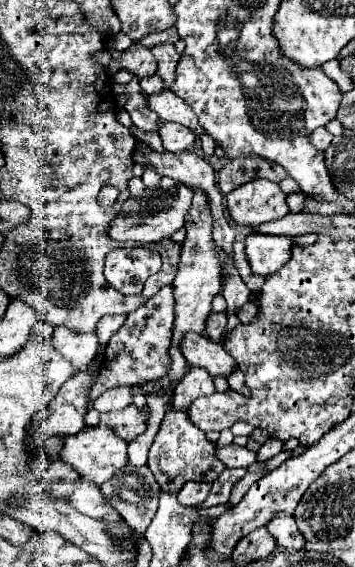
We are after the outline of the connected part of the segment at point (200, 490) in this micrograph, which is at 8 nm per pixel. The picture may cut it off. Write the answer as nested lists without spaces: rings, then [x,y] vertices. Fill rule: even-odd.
[[[185,482],[185,486],[177,492],[177,498],[183,506],[197,506],[207,498],[209,490],[209,482]]]

